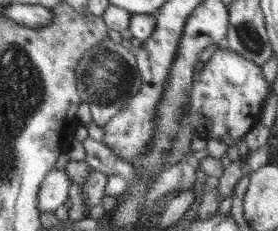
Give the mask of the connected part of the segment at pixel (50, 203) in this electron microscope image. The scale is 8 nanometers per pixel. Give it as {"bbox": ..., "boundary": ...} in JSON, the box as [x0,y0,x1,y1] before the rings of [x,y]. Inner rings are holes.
{"bbox":[38,168,71,213],"boundary":[[[54,168],[44,177],[38,191],[38,208],[40,212],[55,213],[56,208],[68,204],[68,190],[71,180],[67,172]]]}

